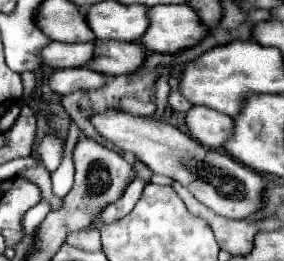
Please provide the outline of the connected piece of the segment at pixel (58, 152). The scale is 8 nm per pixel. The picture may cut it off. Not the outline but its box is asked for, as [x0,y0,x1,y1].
[38,134,64,172]

